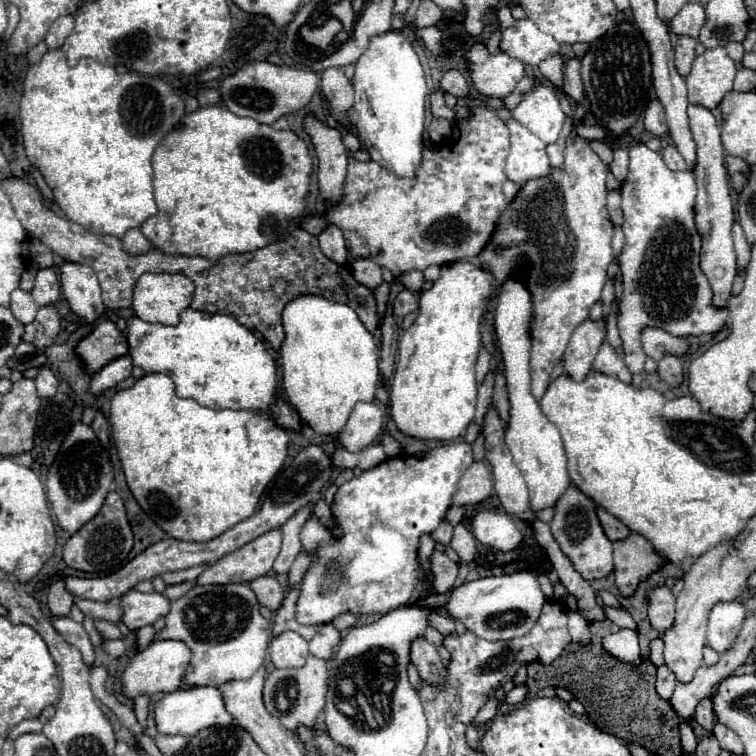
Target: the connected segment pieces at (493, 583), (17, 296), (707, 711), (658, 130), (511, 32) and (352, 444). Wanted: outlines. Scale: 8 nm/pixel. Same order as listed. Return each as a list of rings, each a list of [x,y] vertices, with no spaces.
[[[515,572],[511,576],[489,576],[475,580],[475,590],[455,590],[445,604],[451,616],[459,618],[467,630],[479,638],[509,640],[527,634],[537,622],[543,604],[547,602],[541,584],[531,572]]]
[[[17,288],[17,290],[11,294],[11,306],[9,306],[9,308],[11,308],[13,316],[15,316],[19,322],[23,322],[23,324],[33,322],[35,314],[37,314],[37,306],[35,306],[35,302],[33,302],[31,292],[25,292],[25,290],[21,290],[21,288]]]
[[[703,698],[699,704],[697,704],[697,710],[695,710],[695,716],[693,716],[705,730],[711,730],[713,728],[713,704],[709,698]]]
[[[651,100],[645,110],[645,128],[653,136],[667,134],[667,120],[665,120],[665,108],[659,100]]]
[[[523,18],[503,30],[499,50],[523,64],[537,66],[541,60],[559,52],[559,42],[553,36],[543,34],[529,18]]]
[[[359,402],[355,410],[351,412],[345,428],[339,434],[339,442],[349,452],[361,452],[369,444],[375,442],[375,438],[383,430],[383,412],[373,402]]]

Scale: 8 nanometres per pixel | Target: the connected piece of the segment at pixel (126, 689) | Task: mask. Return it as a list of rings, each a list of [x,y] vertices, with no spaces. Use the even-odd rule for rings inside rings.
[[[161,640],[149,644],[145,650],[137,652],[131,664],[123,672],[123,696],[125,698],[137,698],[137,696],[151,696],[155,692],[175,692],[183,688],[183,674],[185,666],[189,664],[189,648],[183,642],[173,640]]]

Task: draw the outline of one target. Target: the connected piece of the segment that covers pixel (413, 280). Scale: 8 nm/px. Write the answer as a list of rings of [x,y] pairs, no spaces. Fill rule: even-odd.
[[[413,270],[413,272],[409,272],[409,274],[403,274],[401,278],[397,278],[399,282],[403,282],[405,286],[407,286],[407,290],[419,290],[421,286],[423,286],[423,272],[417,272],[417,270]]]

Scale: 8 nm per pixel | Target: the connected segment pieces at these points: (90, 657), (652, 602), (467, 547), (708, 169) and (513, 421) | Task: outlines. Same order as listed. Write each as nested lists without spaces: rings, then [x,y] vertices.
[[[51,618],[51,622],[53,622],[55,630],[63,636],[63,640],[81,652],[83,662],[91,668],[93,660],[95,660],[95,650],[91,646],[91,640],[89,640],[85,628],[77,622],[73,622],[71,618]]]
[[[667,586],[649,592],[649,620],[657,632],[667,632],[675,620],[675,594]]]
[[[457,524],[457,526],[455,526],[453,538],[451,538],[449,546],[459,554],[459,562],[457,562],[459,566],[469,564],[469,562],[475,558],[475,552],[477,552],[477,548],[475,548],[475,538],[473,538],[473,534],[467,530],[465,524]]]
[[[689,106],[689,120],[691,120],[691,134],[697,144],[697,162],[693,168],[697,180],[697,200],[695,200],[695,228],[701,236],[701,270],[707,276],[711,290],[713,290],[713,306],[727,308],[731,298],[731,286],[737,276],[735,264],[735,250],[733,250],[733,200],[729,196],[727,184],[727,170],[725,170],[725,152],[721,146],[721,130],[717,118],[711,110],[701,106]]]
[[[509,280],[501,286],[495,306],[495,334],[499,338],[499,350],[503,354],[505,364],[505,378],[511,402],[511,418],[505,432],[505,444],[511,450],[513,462],[517,464],[519,472],[523,474],[527,488],[529,488],[529,504],[533,512],[543,508],[551,508],[557,500],[565,494],[571,486],[569,472],[567,472],[567,454],[561,442],[557,428],[545,418],[539,404],[531,396],[529,390],[529,324],[531,324],[531,298],[525,290],[523,280]]]

